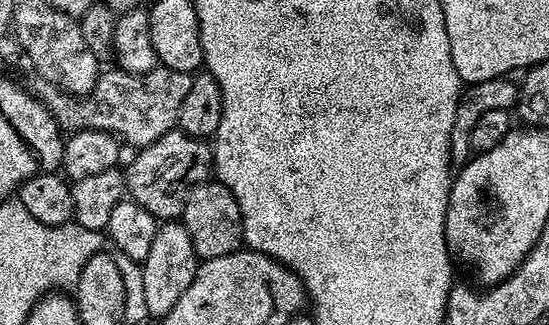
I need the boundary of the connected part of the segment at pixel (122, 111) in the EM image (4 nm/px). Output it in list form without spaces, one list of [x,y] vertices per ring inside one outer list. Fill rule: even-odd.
[[[158,65],[157,69],[144,74],[129,74],[120,68],[112,68],[106,72],[98,73],[97,85],[94,86],[90,94],[77,97],[66,94],[55,86],[46,85],[45,91],[40,91],[39,97],[46,106],[49,107],[53,117],[57,119],[58,126],[65,132],[76,132],[78,130],[103,130],[118,139],[123,140],[124,145],[137,146],[133,148],[144,148],[155,140],[159,140],[165,134],[170,133],[177,126],[179,108],[183,108],[183,100],[187,96],[187,91],[191,88],[194,80],[193,74],[184,74],[168,70],[163,65]]]

